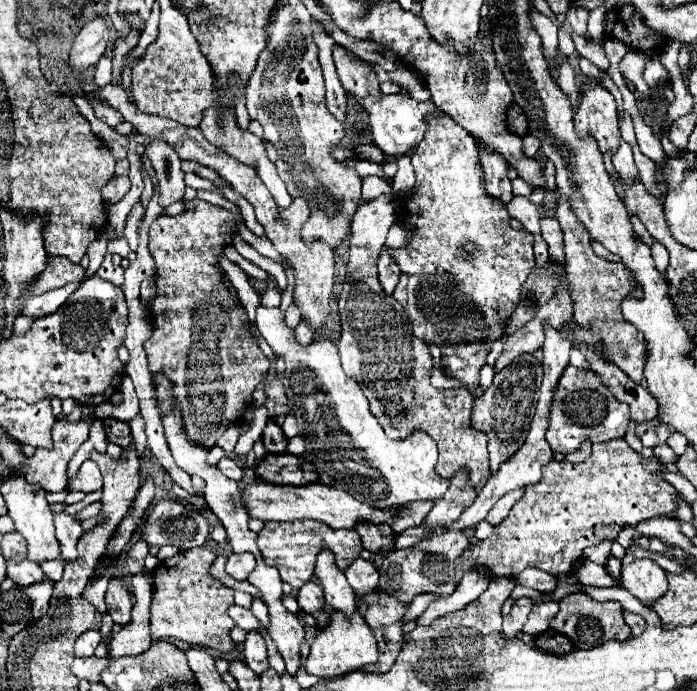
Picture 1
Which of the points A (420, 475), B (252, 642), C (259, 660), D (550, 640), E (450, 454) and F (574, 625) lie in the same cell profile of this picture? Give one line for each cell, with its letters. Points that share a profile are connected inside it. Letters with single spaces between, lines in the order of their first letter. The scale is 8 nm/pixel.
A
B C
D
E
F

